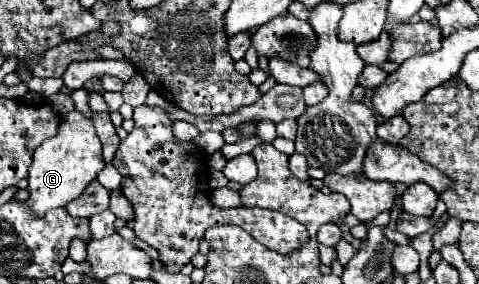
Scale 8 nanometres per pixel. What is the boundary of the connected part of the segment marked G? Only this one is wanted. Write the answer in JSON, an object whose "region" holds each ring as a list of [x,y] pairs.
{"region":[[[77,109],[67,113],[61,119],[59,131],[55,137],[43,141],[33,151],[33,165],[29,169],[29,205],[35,215],[45,215],[45,211],[55,207],[65,207],[69,201],[77,199],[83,189],[99,175],[105,167],[101,155],[101,141],[93,127],[93,121],[87,119]]]}

